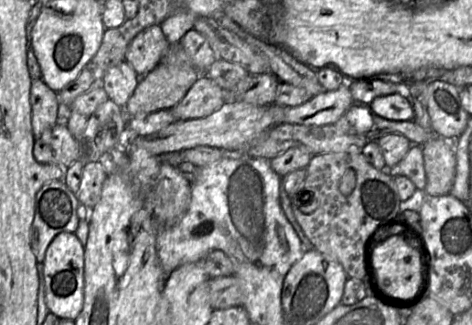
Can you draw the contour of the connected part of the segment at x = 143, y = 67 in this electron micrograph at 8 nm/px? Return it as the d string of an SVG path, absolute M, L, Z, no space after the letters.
M151 25L139 32L129 44L125 60L139 77L154 70L170 46L160 25Z

